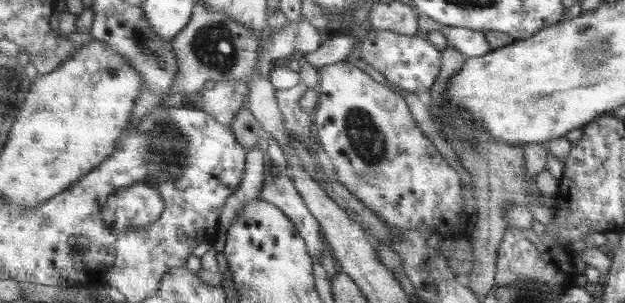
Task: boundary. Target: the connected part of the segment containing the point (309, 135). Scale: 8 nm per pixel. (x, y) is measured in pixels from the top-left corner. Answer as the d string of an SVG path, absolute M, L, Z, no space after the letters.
M300 83L292 89L276 91L280 111L284 115L284 125L290 131L290 137L306 143L310 151L314 151L314 143L318 143L318 125L316 125L316 109L306 113L300 107L300 97L308 95L308 83Z

